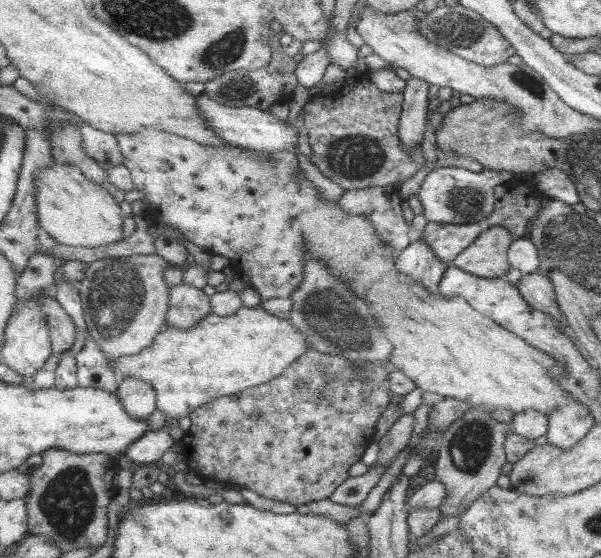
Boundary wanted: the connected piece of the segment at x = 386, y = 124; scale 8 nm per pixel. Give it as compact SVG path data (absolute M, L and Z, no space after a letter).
M360 69L359 82L347 93L335 90L331 93L321 92L310 96L304 106L304 118L301 127L307 128L310 146L313 150L309 156L311 162L319 168L329 180L335 182L343 190L363 190L379 186L399 186L402 182L414 177L423 168L426 156L422 152L422 144L417 145L410 153L403 147L399 136L399 121L404 101L403 93L386 93L368 79L368 73Z

